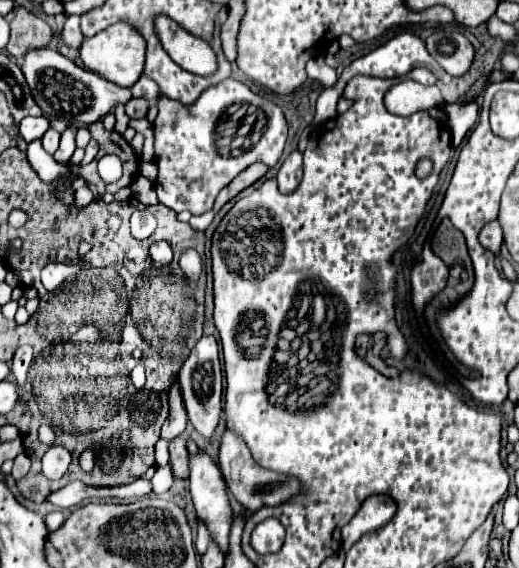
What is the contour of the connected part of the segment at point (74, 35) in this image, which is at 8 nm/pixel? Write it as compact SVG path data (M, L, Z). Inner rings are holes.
M67 16L67 22L65 22L65 28L61 32L61 38L65 40L65 44L73 46L73 48L81 48L85 36L79 28L79 16Z

